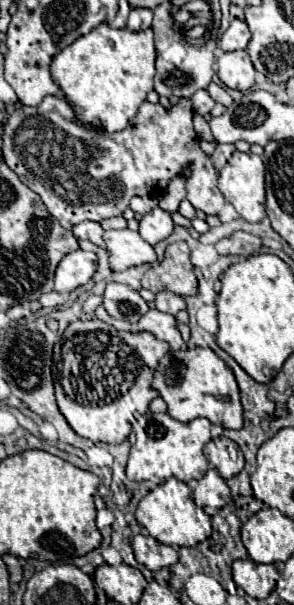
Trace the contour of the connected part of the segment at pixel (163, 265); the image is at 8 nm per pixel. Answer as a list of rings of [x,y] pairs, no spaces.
[[[172,242],[166,248],[164,260],[142,276],[142,286],[150,292],[170,290],[182,298],[196,294],[196,276],[190,262],[190,248],[186,242]]]

